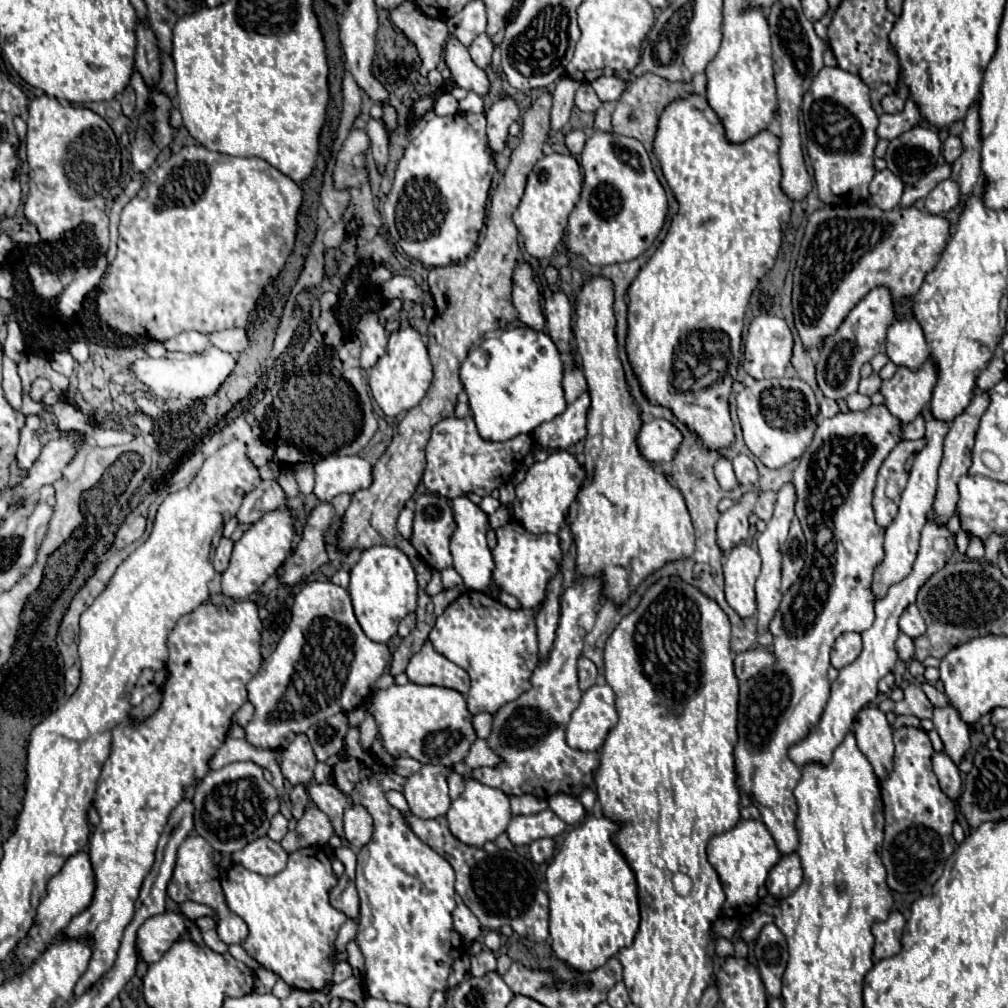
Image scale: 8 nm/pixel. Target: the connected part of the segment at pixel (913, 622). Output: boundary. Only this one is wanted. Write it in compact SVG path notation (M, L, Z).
M910 604L904 610L904 614L900 616L900 630L904 634L908 634L910 638L918 638L918 636L926 634L926 622L924 622L916 604Z

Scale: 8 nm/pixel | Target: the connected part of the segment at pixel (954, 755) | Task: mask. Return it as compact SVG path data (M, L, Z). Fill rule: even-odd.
M950 702L946 706L942 706L942 708L934 706L932 722L934 722L934 728L936 728L938 736L944 742L946 754L956 764L960 764L960 760L964 758L966 750L970 748L970 730L968 730L968 724L960 718L958 710Z

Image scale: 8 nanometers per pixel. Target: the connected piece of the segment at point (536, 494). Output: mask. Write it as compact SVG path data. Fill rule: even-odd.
M568 450L552 452L544 462L536 462L534 466L530 466L526 478L516 486L516 500L514 500L516 520L528 532L558 534L560 528L566 524L568 510L576 500L584 480L586 480L586 470L578 464L574 454L570 454Z

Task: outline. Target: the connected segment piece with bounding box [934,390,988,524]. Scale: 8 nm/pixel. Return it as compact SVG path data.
M976 392L970 406L958 414L952 424L950 424L950 432L944 440L944 458L940 462L940 470L938 470L938 492L936 492L936 502L934 502L934 518L938 522L948 522L948 518L954 514L956 510L956 502L958 502L958 480L968 474L968 468L972 466L972 448L974 448L974 438L980 426L980 418L988 408L988 392Z

